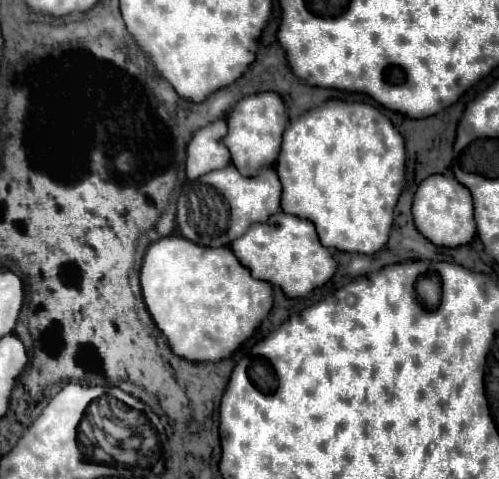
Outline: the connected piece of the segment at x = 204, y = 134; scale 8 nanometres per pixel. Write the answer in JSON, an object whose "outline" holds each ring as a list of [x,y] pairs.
{"outline":[[[219,119],[201,127],[187,145],[187,177],[197,179],[213,169],[227,167],[231,155],[223,143],[227,135],[227,121]]]}

